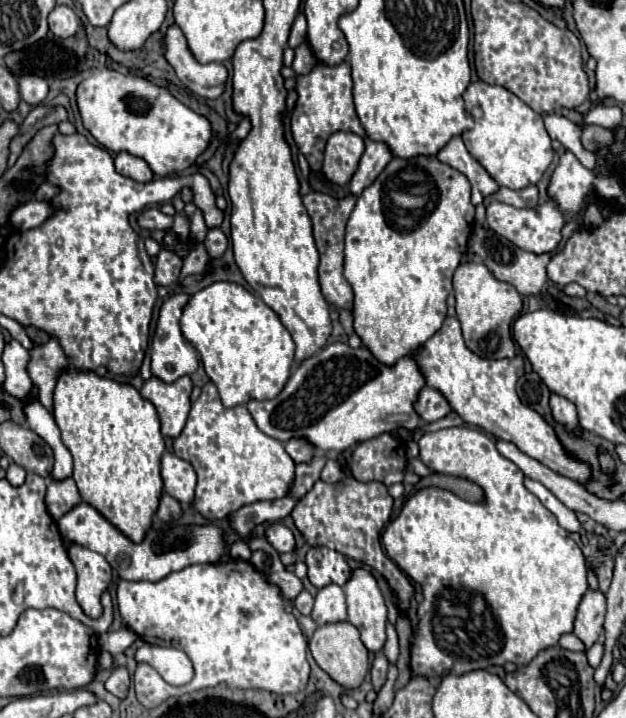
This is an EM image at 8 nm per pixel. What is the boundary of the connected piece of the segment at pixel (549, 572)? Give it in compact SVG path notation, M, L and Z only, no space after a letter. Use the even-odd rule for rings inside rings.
M450 427L450 429L440 429L436 433L424 433L418 441L420 447L420 461L430 467L436 469L438 473L448 475L466 475L470 481L478 483L484 491L486 501L480 503L468 503L460 497L456 497L450 491L442 491L438 487L424 487L420 491L416 491L412 497L408 497L408 501L404 503L400 515L390 521L382 539L384 539L384 547L386 554L410 579L414 579L416 583L422 585L422 595L424 601L418 605L418 627L416 627L416 635L412 637L412 647L410 647L410 669L414 675L422 675L422 677L442 677L446 673L454 673L454 675L464 675L476 669L486 669L488 665L504 665L506 661L512 661L516 665L526 665L530 663L538 651L554 647L558 643L558 639L564 633L570 633L574 629L574 617L576 617L576 607L582 599L582 595L588 589L586 583L586 561L582 555L582 549L576 545L576 541L568 535L568 531L564 531L556 517L538 501L536 495L532 495L526 487L524 487L524 475L522 471L518 471L518 467L514 467L514 463L506 457L502 457L494 445L494 439L490 435L486 435L480 429L472 429L472 427Z

